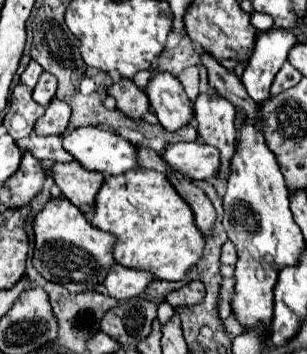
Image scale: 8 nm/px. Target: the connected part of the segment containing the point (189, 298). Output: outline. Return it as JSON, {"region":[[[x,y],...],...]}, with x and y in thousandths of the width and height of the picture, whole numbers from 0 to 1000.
{"region":[[[622,791],[616,802],[603,802],[596,814],[583,819],[564,819],[537,836],[537,847],[564,864],[564,870],[583,870],[583,864],[629,864],[655,847],[655,836],[668,825],[668,808],[655,791]]]}

